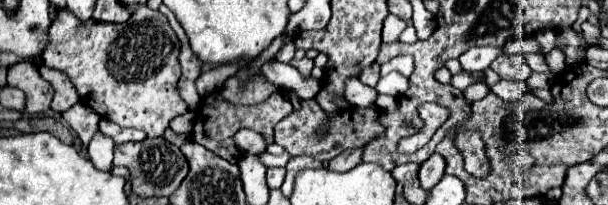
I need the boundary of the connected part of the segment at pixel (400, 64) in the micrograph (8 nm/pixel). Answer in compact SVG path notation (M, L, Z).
M395 56L395 58L391 58L389 62L385 62L383 66L381 66L381 76L385 76L385 74L389 74L389 72L399 72L399 74L403 74L405 78L409 78L411 76L411 72L413 72L413 56Z

